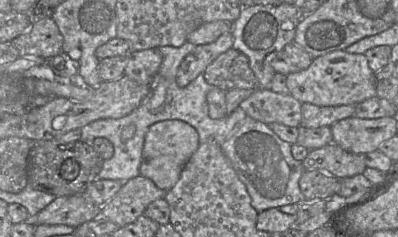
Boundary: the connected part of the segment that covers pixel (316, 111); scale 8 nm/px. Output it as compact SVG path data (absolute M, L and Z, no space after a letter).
M302 103L301 125L306 128L330 127L334 123L353 117L357 105L320 107Z

